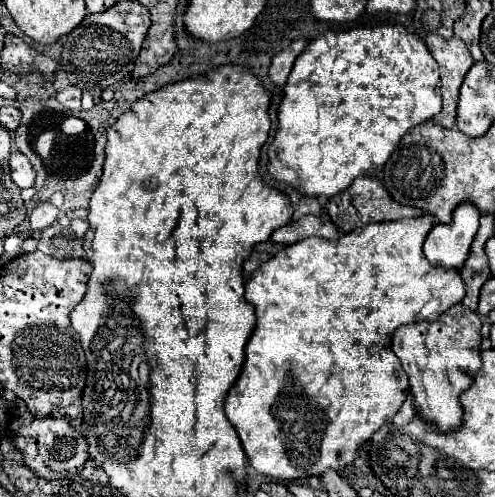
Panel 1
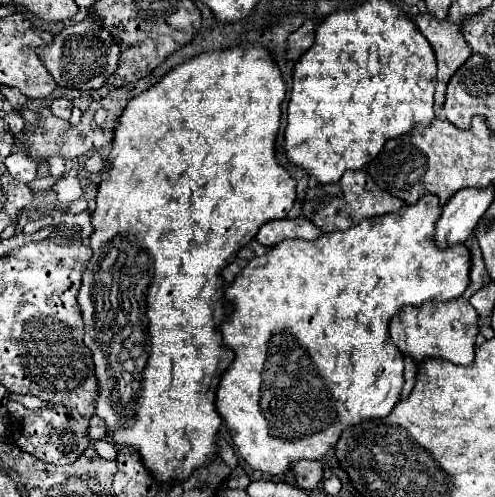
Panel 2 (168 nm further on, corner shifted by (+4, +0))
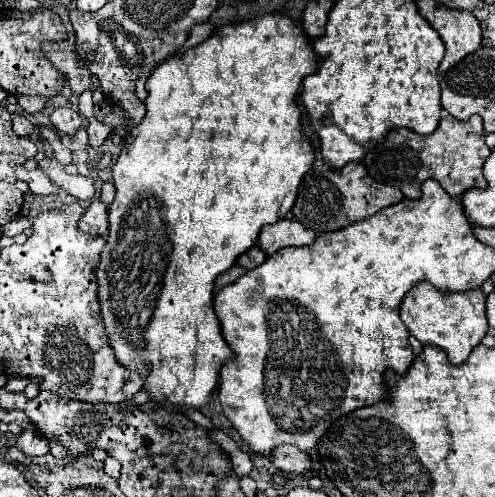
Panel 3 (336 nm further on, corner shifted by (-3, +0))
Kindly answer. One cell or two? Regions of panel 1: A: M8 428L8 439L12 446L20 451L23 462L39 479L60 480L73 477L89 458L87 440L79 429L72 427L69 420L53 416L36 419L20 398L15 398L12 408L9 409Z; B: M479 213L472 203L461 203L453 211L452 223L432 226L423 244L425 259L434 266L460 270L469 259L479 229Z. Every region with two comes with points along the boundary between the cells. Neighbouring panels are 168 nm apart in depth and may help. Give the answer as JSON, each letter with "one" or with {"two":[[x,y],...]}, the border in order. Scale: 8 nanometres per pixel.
{"A":"one","B":"one"}

